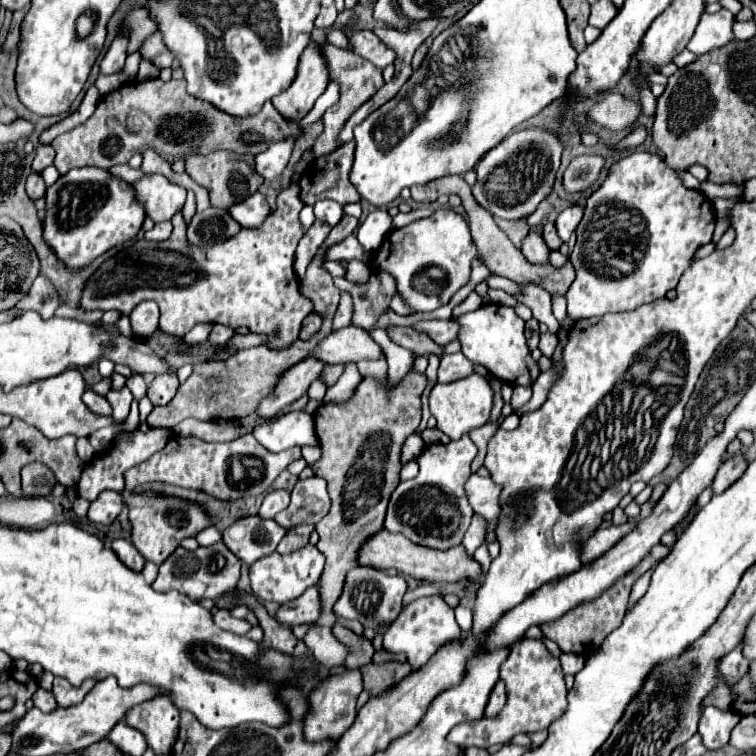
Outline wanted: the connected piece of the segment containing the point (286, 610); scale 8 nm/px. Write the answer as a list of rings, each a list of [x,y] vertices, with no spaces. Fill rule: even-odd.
[[[318,585],[304,591],[304,595],[284,603],[276,611],[276,621],[286,627],[294,625],[310,625],[320,617],[320,597],[318,597]]]

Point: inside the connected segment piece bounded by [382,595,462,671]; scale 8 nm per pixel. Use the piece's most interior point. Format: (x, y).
(426, 624)

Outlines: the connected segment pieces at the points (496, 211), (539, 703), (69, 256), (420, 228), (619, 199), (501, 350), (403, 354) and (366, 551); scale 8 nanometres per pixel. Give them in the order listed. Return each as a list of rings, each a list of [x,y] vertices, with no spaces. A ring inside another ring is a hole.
[[[538,127],[514,131],[512,135],[508,135],[508,139],[504,139],[504,143],[500,143],[500,147],[496,147],[496,151],[490,151],[478,163],[476,183],[472,187],[474,199],[480,207],[500,219],[526,219],[552,193],[562,151],[562,141],[550,131]]]
[[[522,639],[512,645],[508,659],[500,665],[500,679],[506,683],[508,701],[496,719],[482,717],[476,723],[456,725],[448,733],[448,741],[454,745],[480,747],[486,749],[490,745],[504,745],[518,733],[532,733],[540,729],[548,729],[552,719],[560,717],[560,711],[566,707],[566,685],[560,661],[544,647],[538,639]]]
[[[96,167],[72,169],[46,191],[44,241],[66,263],[66,267],[80,269],[108,249],[136,237],[144,219],[146,211],[136,199],[130,183]]]
[[[438,209],[426,219],[418,219],[392,231],[378,253],[372,255],[372,271],[388,271],[396,277],[398,291],[414,311],[434,311],[470,281],[470,263],[478,255],[470,227],[462,215],[452,209]]]
[[[648,151],[626,155],[610,169],[606,181],[586,201],[584,217],[576,229],[576,247],[570,255],[576,279],[566,293],[568,317],[572,321],[602,317],[666,297],[668,291],[676,289],[682,273],[694,263],[694,253],[712,241],[714,223],[716,215],[712,211],[712,201],[704,193],[684,187],[682,179],[660,155]]]
[[[488,303],[482,305],[478,311],[452,317],[452,321],[460,327],[458,339],[462,343],[462,353],[468,361],[486,367],[496,379],[510,385],[530,387],[536,381],[540,371],[524,339],[524,321],[514,313],[512,307]]]
[[[383,329],[372,330],[371,336],[380,345],[382,351],[386,353],[390,383],[398,383],[400,377],[404,377],[408,373],[408,367],[412,365],[416,355],[412,355],[412,351],[408,353],[400,345],[396,345],[388,338],[386,331]]]
[[[380,529],[378,533],[370,535],[362,547],[358,549],[358,563],[360,565],[372,565],[376,569],[398,569],[404,575],[410,575],[414,579],[428,579],[436,583],[454,583],[462,581],[464,577],[470,577],[476,581],[480,577],[480,565],[466,555],[464,547],[450,547],[448,551],[432,551],[430,547],[420,547],[406,539],[400,533],[390,533],[388,529]]]

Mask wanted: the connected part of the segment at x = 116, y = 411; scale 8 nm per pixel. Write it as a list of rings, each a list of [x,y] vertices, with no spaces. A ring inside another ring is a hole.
[[[122,387],[120,391],[110,391],[110,393],[106,395],[106,399],[108,399],[108,403],[112,405],[112,419],[117,422],[126,420],[134,399],[132,393],[130,393],[126,387]]]

